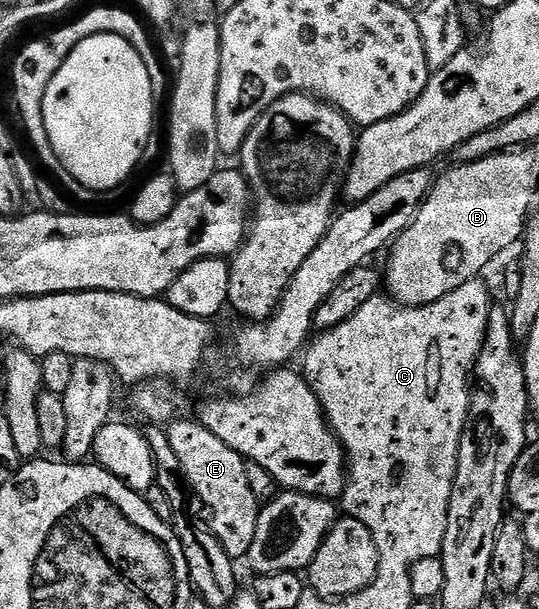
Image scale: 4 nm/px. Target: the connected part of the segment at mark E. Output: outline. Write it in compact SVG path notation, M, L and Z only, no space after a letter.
M175 420L169 426L168 432L172 451L176 451L176 459L180 459L180 467L184 467L184 475L188 475L195 497L207 510L234 505L234 533L223 532L222 545L230 550L231 554L249 554L250 545L256 535L256 527L259 525L260 501L252 491L252 487L248 487L247 462L235 449L216 439L216 435L212 435L212 431L208 431L197 420L182 420Z

